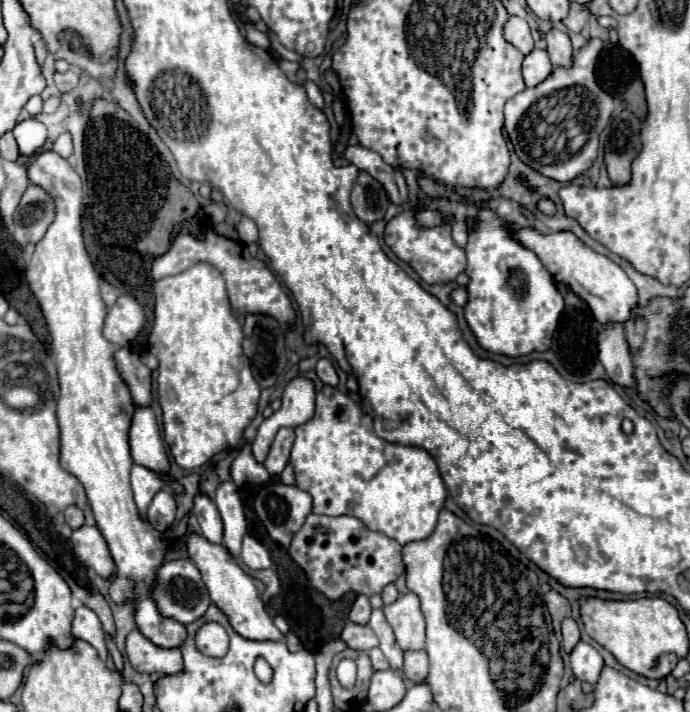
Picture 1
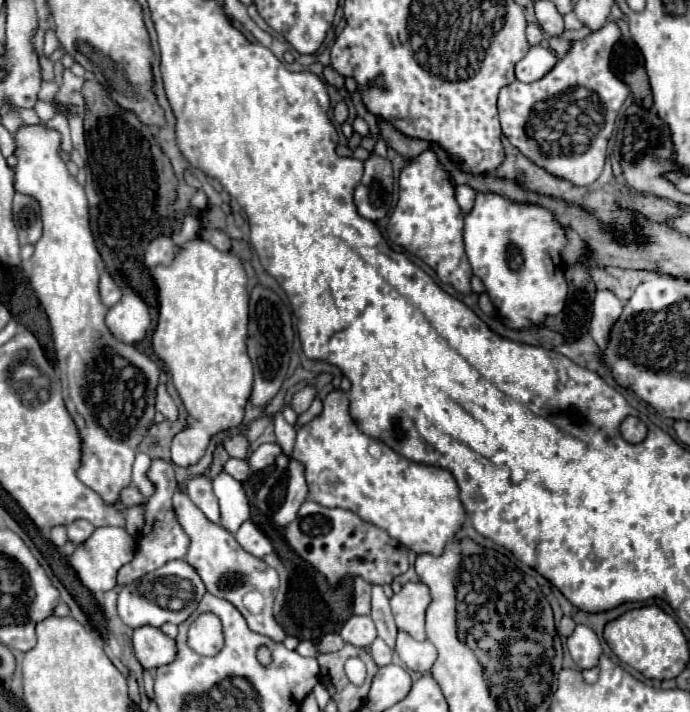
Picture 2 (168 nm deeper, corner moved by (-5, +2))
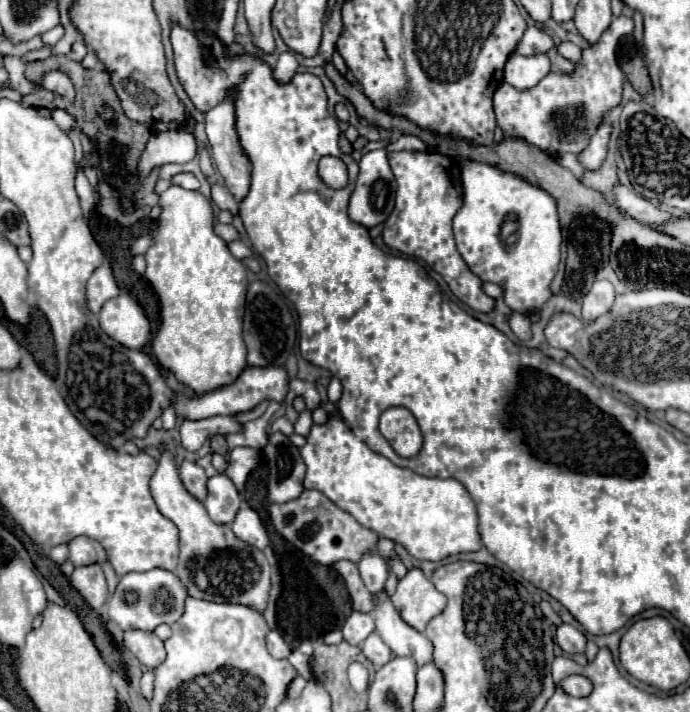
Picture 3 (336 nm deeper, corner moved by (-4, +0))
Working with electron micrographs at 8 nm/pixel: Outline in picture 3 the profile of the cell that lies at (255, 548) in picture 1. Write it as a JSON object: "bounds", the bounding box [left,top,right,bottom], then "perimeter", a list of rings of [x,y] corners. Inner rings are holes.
{"bounds":[232,506,268,550],"perimeter":[[[248,506],[238,510],[238,514],[236,514],[234,522],[232,522],[232,530],[240,540],[256,546],[258,550],[264,550],[268,546],[266,528],[262,526],[258,514]]]}

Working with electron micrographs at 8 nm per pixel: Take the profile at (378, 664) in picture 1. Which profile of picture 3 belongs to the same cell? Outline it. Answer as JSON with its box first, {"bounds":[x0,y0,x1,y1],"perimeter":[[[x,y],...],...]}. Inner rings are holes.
{"bounds":[362,632,392,668],"perimeter":[[[372,632],[372,636],[368,636],[368,640],[364,640],[362,652],[364,652],[364,656],[366,656],[376,668],[384,666],[384,664],[392,658],[390,648],[380,640],[380,636],[378,636],[376,632]]]}

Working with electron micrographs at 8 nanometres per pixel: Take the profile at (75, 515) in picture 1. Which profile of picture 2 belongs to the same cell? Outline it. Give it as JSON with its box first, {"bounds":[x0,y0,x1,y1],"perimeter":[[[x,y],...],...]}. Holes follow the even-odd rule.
{"bounds":[67,520,95,544],"perimeter":[[[77,520],[77,522],[71,522],[67,524],[67,534],[69,534],[69,540],[75,542],[75,544],[81,544],[85,542],[91,532],[95,530],[95,526],[91,522],[85,522],[85,520]]]}

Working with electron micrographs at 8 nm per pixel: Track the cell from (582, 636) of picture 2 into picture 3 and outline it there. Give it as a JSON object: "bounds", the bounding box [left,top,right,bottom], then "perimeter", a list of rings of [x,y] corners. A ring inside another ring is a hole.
{"bounds":[556,624,586,654],"perimeter":[[[560,624],[556,628],[556,642],[566,654],[584,654],[586,648],[586,636],[570,624]]]}

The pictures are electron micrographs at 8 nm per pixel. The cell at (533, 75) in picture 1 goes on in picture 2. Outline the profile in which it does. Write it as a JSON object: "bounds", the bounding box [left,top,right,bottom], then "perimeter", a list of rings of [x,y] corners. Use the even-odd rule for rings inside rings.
{"bounds":[515,46,557,82],"perimeter":[[[533,46],[525,58],[521,58],[515,66],[517,80],[521,82],[535,82],[541,80],[553,66],[557,64],[557,56],[551,48]]]}

